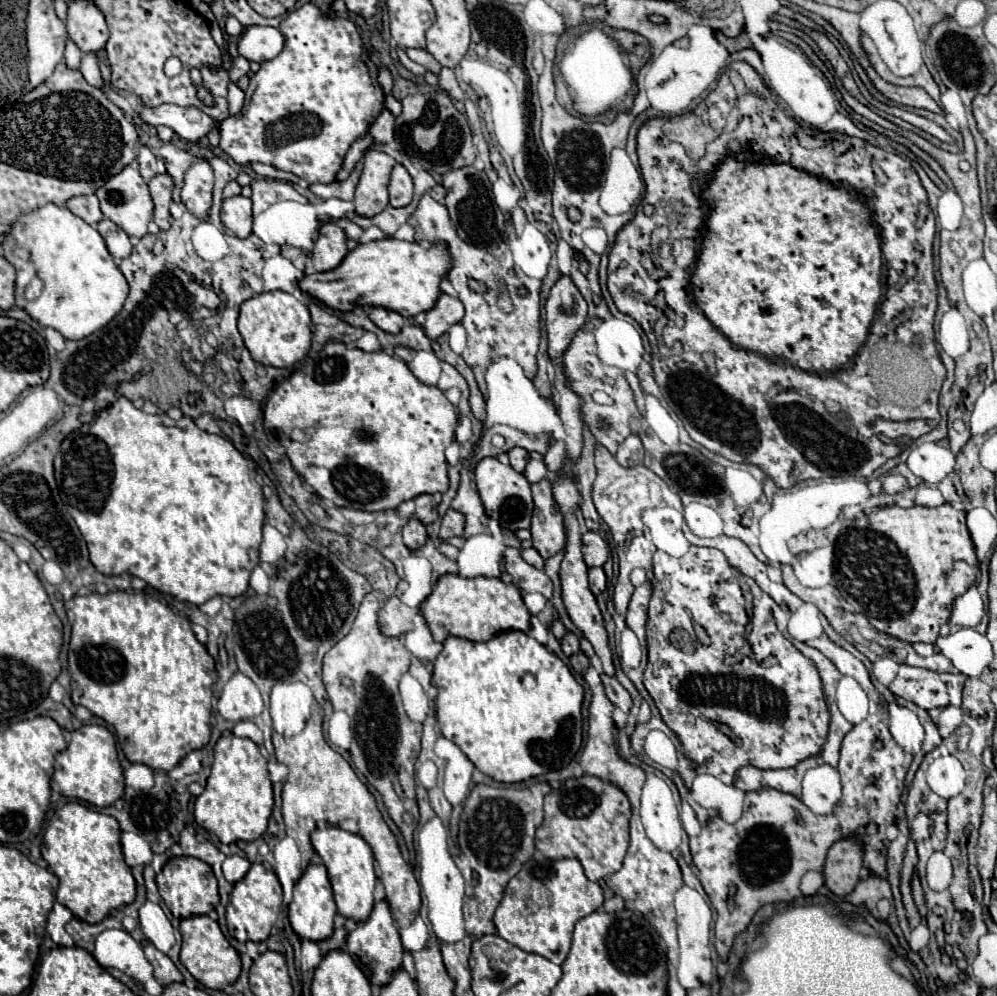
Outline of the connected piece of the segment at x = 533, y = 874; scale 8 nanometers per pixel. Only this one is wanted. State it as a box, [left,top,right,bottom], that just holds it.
[495,852,603,964]

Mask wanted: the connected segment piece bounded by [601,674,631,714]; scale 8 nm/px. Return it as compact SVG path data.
M603 674L601 680L603 680L603 686L605 686L607 698L609 698L617 708L621 708L621 710L627 714L629 708L631 708L631 696L629 696L629 692L619 684L617 678L611 678L611 676L605 676L605 674Z

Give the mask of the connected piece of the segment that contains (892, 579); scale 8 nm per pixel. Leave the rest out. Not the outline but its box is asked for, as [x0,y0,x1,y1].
[833,504,977,644]

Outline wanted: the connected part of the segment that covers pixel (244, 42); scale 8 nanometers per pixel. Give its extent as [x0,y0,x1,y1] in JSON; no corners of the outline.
[237,26,285,64]

